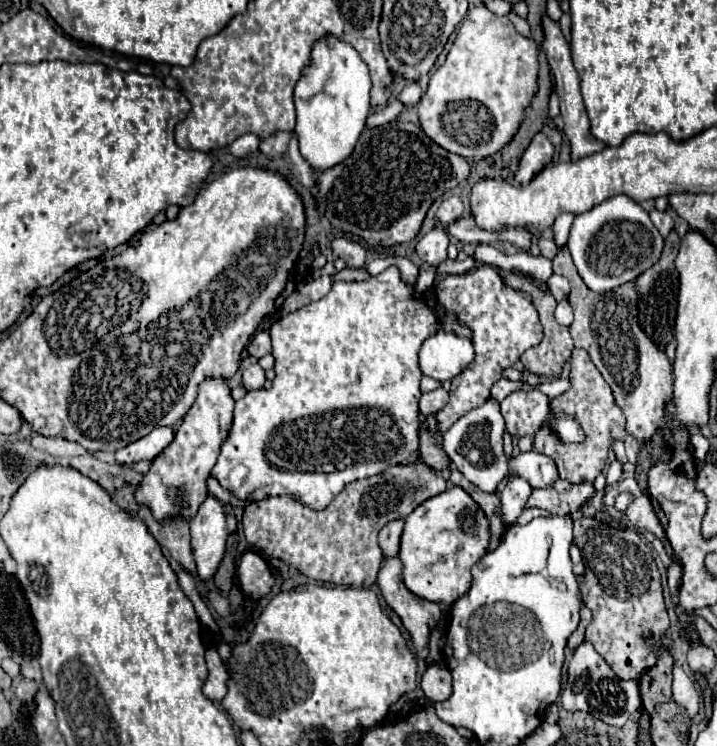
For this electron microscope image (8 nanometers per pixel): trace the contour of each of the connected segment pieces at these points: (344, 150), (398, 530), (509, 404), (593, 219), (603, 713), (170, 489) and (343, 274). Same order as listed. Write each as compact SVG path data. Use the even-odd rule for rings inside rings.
M326 35L312 45L310 63L294 87L300 153L312 167L324 171L342 163L352 153L372 109L370 89L368 65L358 57L358 51L350 43Z
M394 519L394 521L390 521L388 525L382 527L382 531L378 535L378 541L380 541L380 547L382 547L386 557L398 553L402 531L404 531L404 519Z
M536 389L514 391L500 403L500 413L506 421L506 431L512 437L534 437L542 427L550 407L548 397Z
M626 195L610 197L594 209L576 215L568 239L568 249L582 281L598 293L634 281L658 261L662 245L664 239L652 225L648 213Z
M584 641L574 651L568 667L568 683L562 689L560 699L566 711L586 711L612 727L622 727L642 705L638 685L634 681L622 681L620 677L616 677L614 671L606 665L606 661L596 653L594 645L590 645L588 641Z
M212 377L198 385L198 397L176 431L174 441L152 461L150 471L136 491L136 501L148 505L158 521L168 515L184 515L188 519L196 515L200 503L208 497L206 479L216 463L220 443L228 435L232 411L234 399L230 395L228 379Z
M342 269L334 275L334 281L368 281L372 275L366 269Z

